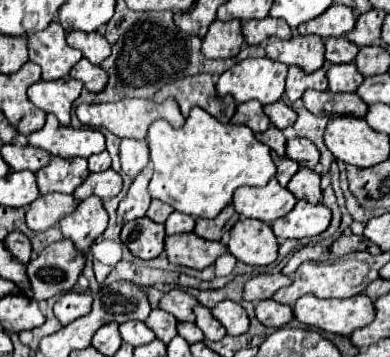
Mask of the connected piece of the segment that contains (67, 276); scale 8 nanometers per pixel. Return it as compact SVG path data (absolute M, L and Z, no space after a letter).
M70 239L48 245L36 259L28 263L28 277L34 299L46 301L58 293L70 291L82 273L86 255L74 249Z

